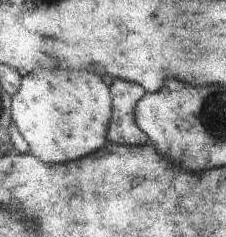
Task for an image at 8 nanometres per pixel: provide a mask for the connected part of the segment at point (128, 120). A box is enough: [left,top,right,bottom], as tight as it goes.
[109,79,149,145]

